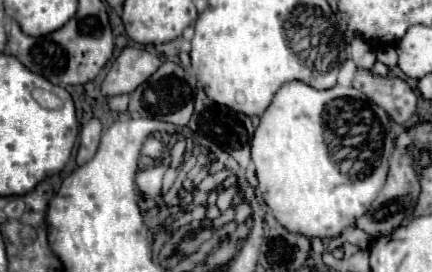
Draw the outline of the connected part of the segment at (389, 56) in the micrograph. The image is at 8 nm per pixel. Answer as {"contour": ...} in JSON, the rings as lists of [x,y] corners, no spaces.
{"contour":[[[386,48],[386,50],[378,50],[376,54],[377,60],[383,64],[388,64],[388,68],[394,68],[398,63],[398,55],[394,52],[394,48]]]}

